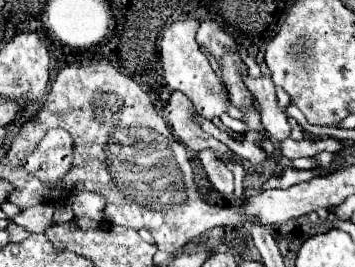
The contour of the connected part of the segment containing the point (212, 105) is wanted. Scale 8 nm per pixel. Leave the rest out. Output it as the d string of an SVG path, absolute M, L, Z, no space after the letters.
M183 20L183 22L173 22L173 26L169 26L163 34L161 40L161 64L163 64L163 74L167 84L173 90L183 92L195 106L195 110L203 116L203 118L215 118L221 116L223 112L227 112L227 96L225 90L219 82L219 78L215 76L211 64L207 62L205 54L201 52L197 40L195 40L195 32L199 28L199 20Z

